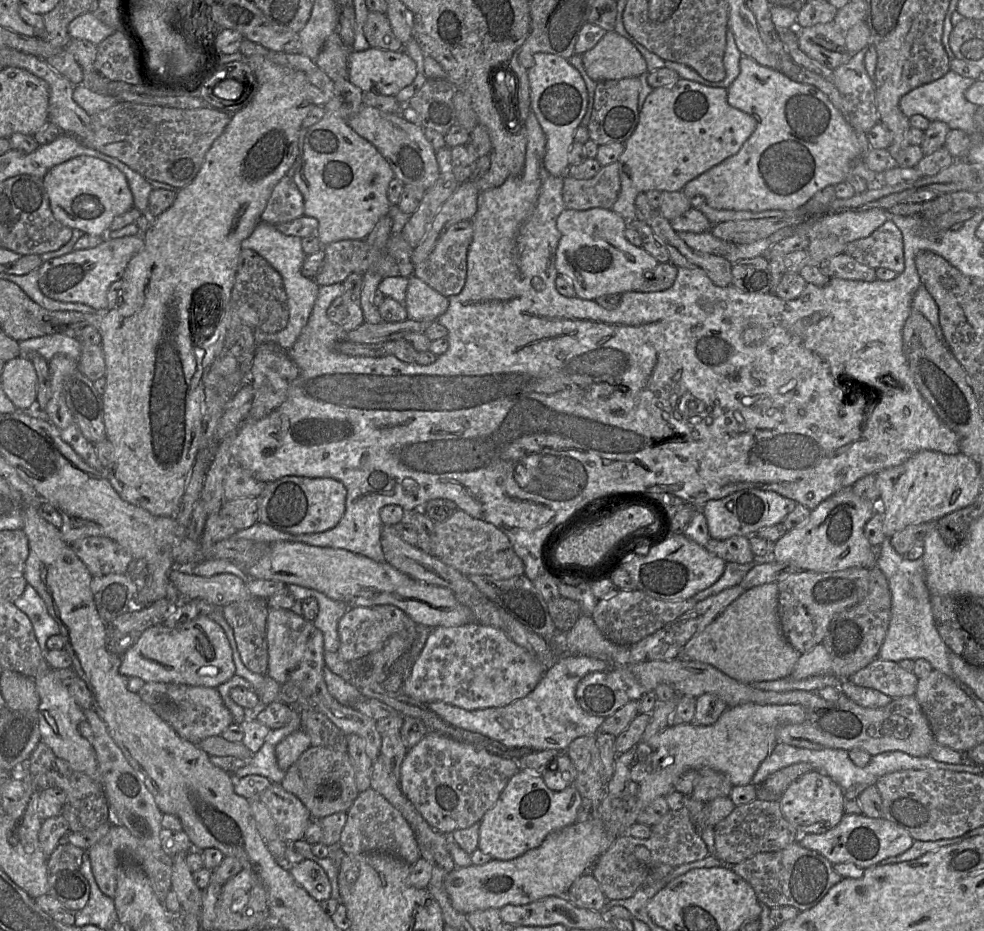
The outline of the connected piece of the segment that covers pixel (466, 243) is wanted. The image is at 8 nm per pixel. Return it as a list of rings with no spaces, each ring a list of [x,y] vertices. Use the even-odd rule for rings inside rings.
[[[470,220],[452,225],[436,242],[428,257],[415,267],[414,275],[445,297],[459,294],[467,277],[467,254],[472,242],[473,226]]]

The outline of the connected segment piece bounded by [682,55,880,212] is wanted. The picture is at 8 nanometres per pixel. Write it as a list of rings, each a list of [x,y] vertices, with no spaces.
[[[742,55],[740,62],[740,72],[731,85],[727,88],[727,102],[728,104],[744,113],[751,115],[756,120],[756,128],[748,140],[743,144],[741,149],[733,156],[725,159],[718,165],[712,167],[708,171],[699,175],[695,179],[689,181],[682,193],[691,201],[691,203],[705,202],[708,206],[718,210],[735,210],[735,211],[750,211],[762,212],[767,210],[783,210],[791,211],[804,205],[810,200],[818,191],[827,186],[835,186],[838,183],[846,181],[850,173],[860,176],[869,185],[875,187],[879,183],[880,174],[870,170],[863,162],[863,155],[869,150],[866,133],[860,133],[859,137],[855,129],[846,120],[842,113],[835,108],[828,97],[814,86],[801,84],[789,79],[780,71],[771,69],[758,64],[751,58]]]

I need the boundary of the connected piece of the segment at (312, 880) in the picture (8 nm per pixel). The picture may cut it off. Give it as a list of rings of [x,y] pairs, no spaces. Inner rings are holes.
[[[304,859],[289,870],[297,884],[318,902],[331,898],[331,884],[325,871],[312,860]]]

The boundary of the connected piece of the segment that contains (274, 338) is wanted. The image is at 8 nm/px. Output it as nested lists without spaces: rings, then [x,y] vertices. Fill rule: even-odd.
[[[261,221],[253,233],[241,243],[242,249],[256,251],[280,274],[288,300],[289,322],[286,328],[274,334],[254,330],[256,345],[273,343],[278,345],[283,351],[289,351],[298,340],[312,313],[320,287],[314,279],[305,278],[301,273],[302,266],[307,257],[303,252],[301,239],[283,235],[275,225]]]

